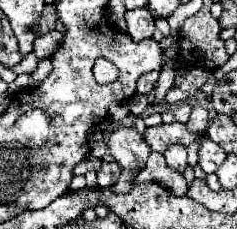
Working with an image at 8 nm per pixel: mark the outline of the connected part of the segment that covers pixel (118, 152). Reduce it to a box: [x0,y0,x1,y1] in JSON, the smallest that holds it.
[108,125,150,169]

